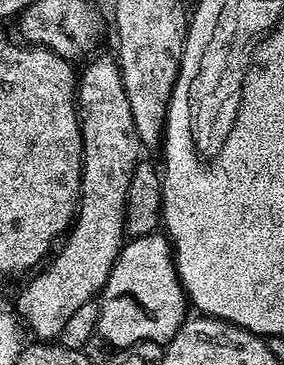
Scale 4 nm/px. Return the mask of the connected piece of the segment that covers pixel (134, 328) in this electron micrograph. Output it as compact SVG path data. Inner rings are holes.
M157 232L128 238L120 247L120 254L114 260L114 268L100 289L98 295L100 315L96 325L96 333L108 342L112 348L127 348L139 342L158 342L166 344L180 330L186 320L186 299L180 277L176 271L176 259L172 252L172 244L163 233Z

